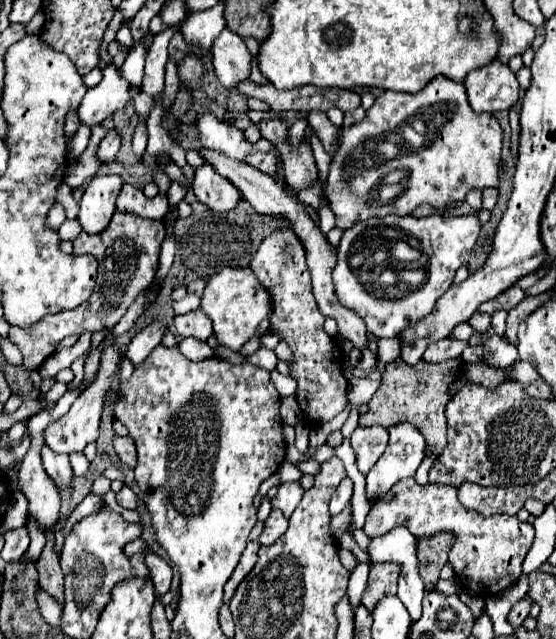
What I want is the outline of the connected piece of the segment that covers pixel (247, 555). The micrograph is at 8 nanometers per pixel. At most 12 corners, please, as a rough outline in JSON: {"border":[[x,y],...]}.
{"border":[[263,522],[249,534],[247,548],[241,554],[231,578],[225,584],[225,602],[233,596],[237,584],[257,562],[259,534]]}

